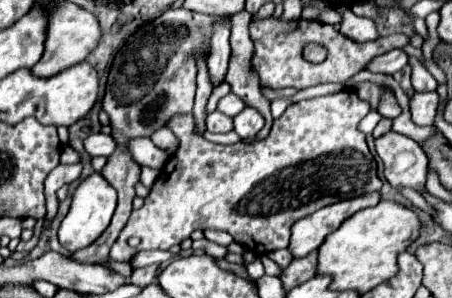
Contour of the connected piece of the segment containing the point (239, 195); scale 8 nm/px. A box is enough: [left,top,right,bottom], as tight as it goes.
[110,89,382,263]

